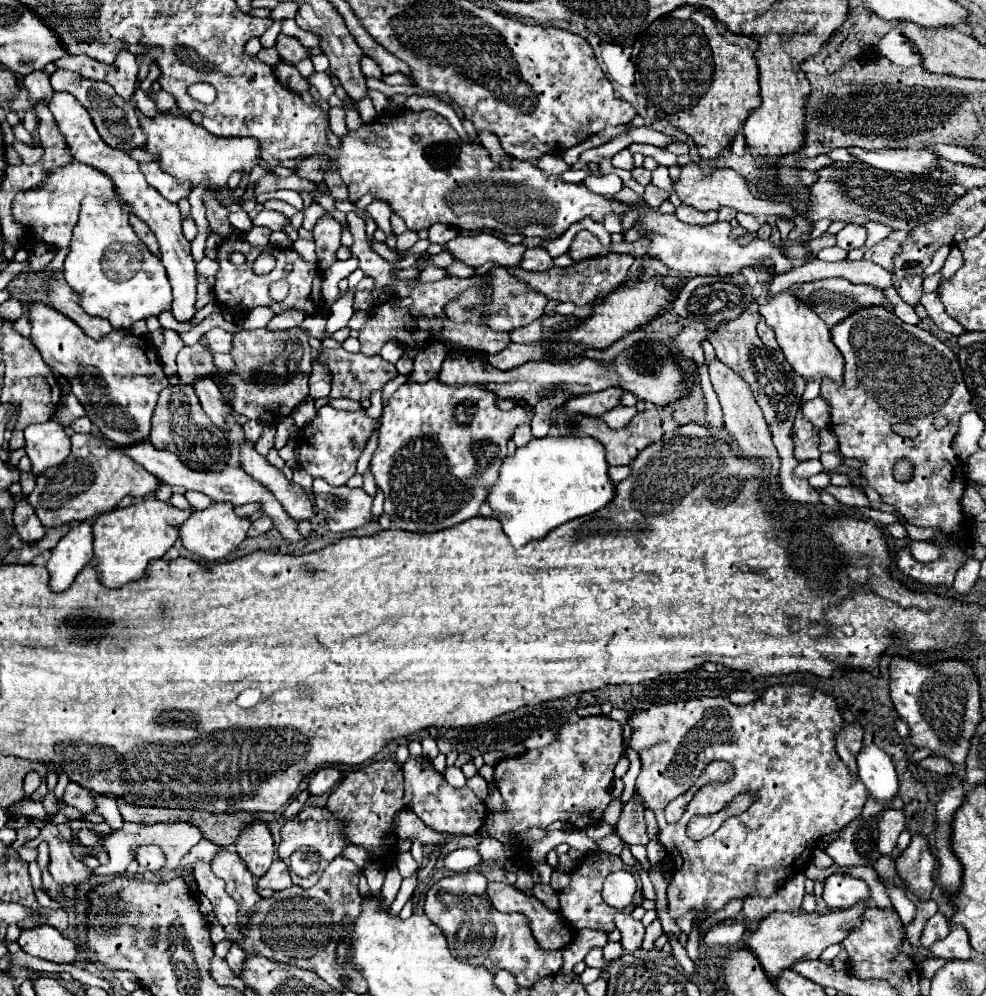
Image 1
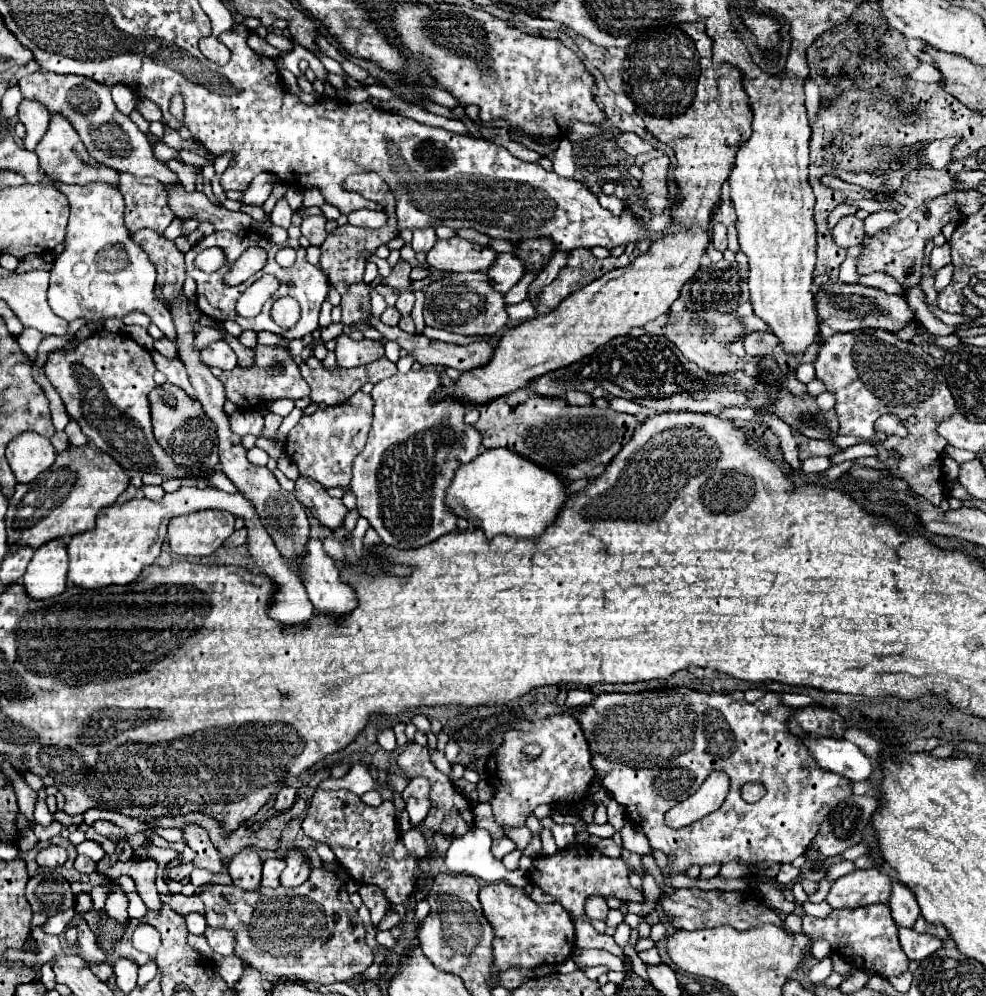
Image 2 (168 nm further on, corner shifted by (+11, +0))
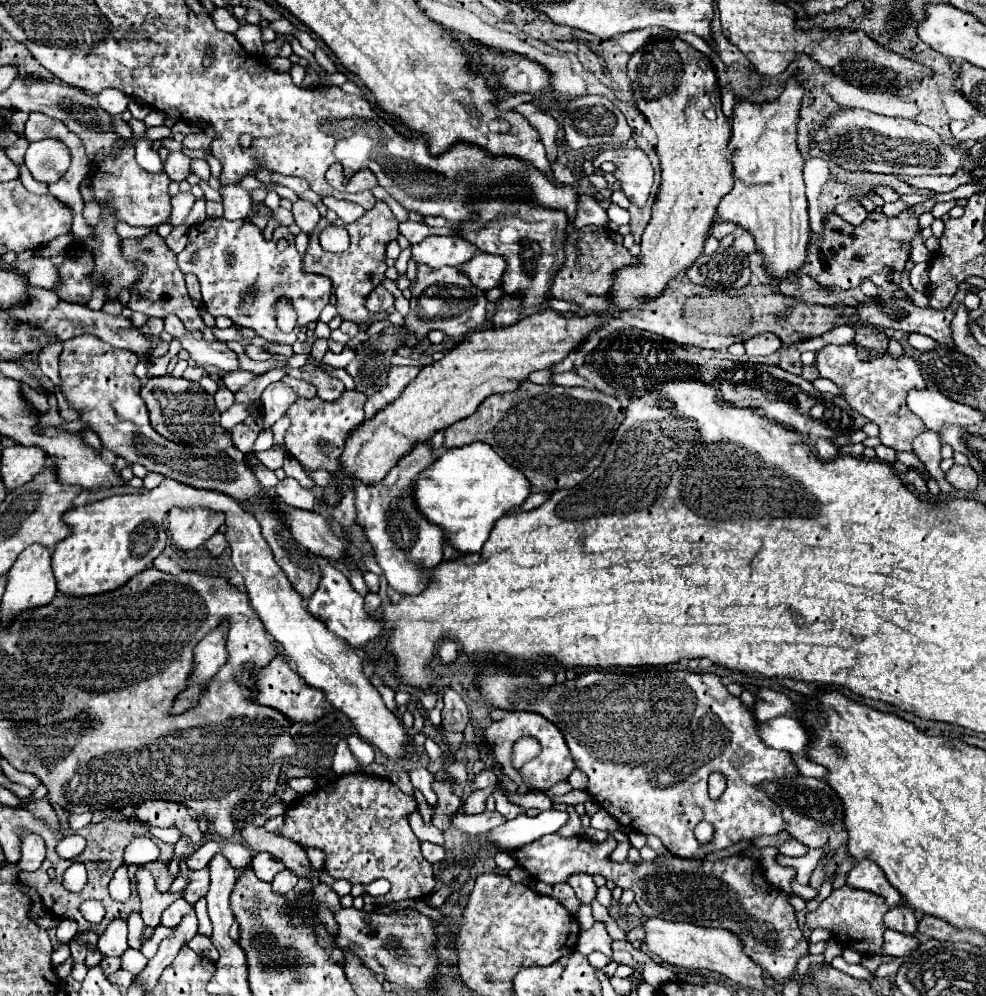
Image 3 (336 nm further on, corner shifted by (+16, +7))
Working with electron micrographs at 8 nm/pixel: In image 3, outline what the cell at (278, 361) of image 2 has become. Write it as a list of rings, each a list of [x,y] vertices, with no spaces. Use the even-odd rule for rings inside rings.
[[[284,376],[282,382],[288,384],[288,386],[290,386],[298,396],[302,396],[302,398],[314,398],[314,396],[316,396],[316,388],[312,388],[312,384],[308,384],[308,382],[304,382],[304,380],[294,380],[294,378],[290,378],[290,376]]]

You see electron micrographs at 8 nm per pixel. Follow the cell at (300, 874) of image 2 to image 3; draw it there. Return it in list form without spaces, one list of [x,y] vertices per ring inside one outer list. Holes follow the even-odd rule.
[[[284,868],[284,870],[272,880],[272,890],[278,892],[278,894],[288,894],[288,892],[296,886],[296,882],[298,882],[298,876],[296,876],[292,870]]]

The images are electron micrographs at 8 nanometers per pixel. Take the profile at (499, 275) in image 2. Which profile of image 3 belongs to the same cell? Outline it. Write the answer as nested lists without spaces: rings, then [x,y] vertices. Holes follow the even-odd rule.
[[[478,252],[472,260],[468,260],[468,264],[462,264],[460,270],[468,274],[472,284],[476,284],[478,288],[490,290],[500,284],[502,274],[506,270],[506,260],[500,258],[498,254]]]

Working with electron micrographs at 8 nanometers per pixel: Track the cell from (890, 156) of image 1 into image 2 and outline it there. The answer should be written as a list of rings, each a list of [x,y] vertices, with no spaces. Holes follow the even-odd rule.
[[[949,137],[949,139],[941,139],[941,141],[933,141],[925,147],[925,165],[933,167],[933,169],[941,169],[951,161],[951,153],[955,149],[955,145],[961,139],[957,137]]]

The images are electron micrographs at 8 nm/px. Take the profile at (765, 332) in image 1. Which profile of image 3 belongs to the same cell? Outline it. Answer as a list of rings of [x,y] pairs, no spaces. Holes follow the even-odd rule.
[[[762,332],[744,342],[746,356],[770,356],[782,348],[782,340],[772,332]]]

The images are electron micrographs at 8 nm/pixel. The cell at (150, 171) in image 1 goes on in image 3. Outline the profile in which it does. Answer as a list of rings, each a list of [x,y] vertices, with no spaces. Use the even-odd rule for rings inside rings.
[[[206,198],[196,200],[190,216],[186,218],[186,224],[200,224],[202,220],[206,220]]]

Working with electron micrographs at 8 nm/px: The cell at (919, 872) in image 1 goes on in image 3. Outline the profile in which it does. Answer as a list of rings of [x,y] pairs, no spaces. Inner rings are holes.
[[[898,904],[890,908],[884,916],[886,928],[896,928],[898,932],[916,932],[916,916],[908,904]]]

